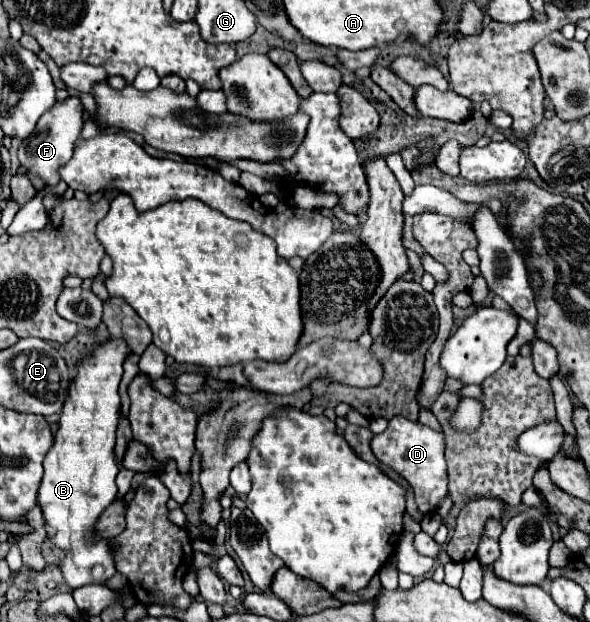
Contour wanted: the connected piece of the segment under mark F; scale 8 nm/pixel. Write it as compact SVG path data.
M70 94L66 102L56 102L38 122L34 134L30 134L18 148L18 162L28 170L28 176L38 176L46 186L56 186L60 182L60 168L72 158L74 144L82 132L82 104L76 94Z

